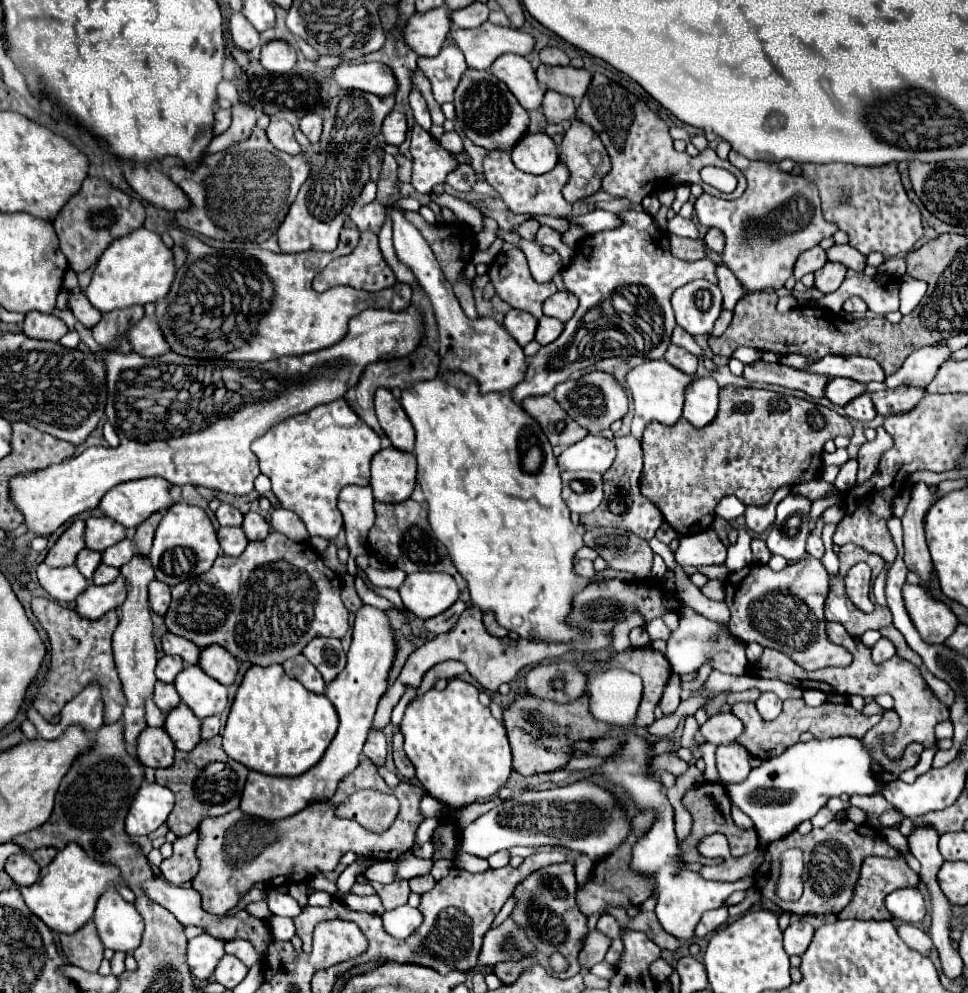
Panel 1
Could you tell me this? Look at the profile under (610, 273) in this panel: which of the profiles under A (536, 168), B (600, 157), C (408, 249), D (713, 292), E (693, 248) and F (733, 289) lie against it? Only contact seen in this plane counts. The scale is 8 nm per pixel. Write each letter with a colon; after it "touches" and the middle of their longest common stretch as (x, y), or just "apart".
A: apart
B: apart
C: touches (523, 378)
D: touches (681, 286)
E: touches (688, 259)
F: touches (715, 273)

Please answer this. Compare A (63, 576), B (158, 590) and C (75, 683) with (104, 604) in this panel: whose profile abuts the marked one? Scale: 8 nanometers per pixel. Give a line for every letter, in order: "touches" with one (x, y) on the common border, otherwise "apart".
A: touches (81, 592)
B: apart
C: touches (89, 618)

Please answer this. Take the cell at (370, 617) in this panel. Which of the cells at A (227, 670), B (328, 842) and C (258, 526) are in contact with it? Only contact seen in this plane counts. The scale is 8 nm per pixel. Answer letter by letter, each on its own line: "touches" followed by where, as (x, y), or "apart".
A: apart
B: touches (303, 808)
C: apart

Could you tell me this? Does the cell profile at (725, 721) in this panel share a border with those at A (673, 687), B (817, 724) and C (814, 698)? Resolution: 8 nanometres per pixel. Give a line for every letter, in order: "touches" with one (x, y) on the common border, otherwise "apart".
A: apart
B: touches (742, 722)
C: apart

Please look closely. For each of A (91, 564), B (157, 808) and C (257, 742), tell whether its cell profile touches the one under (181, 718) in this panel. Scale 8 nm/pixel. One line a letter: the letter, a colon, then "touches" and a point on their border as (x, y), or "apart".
A: apart
B: apart
C: apart

